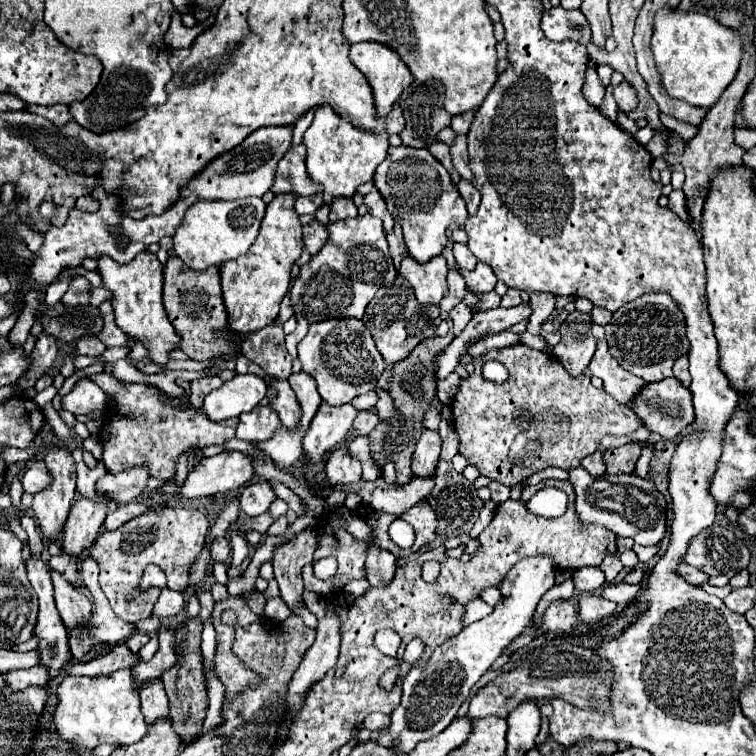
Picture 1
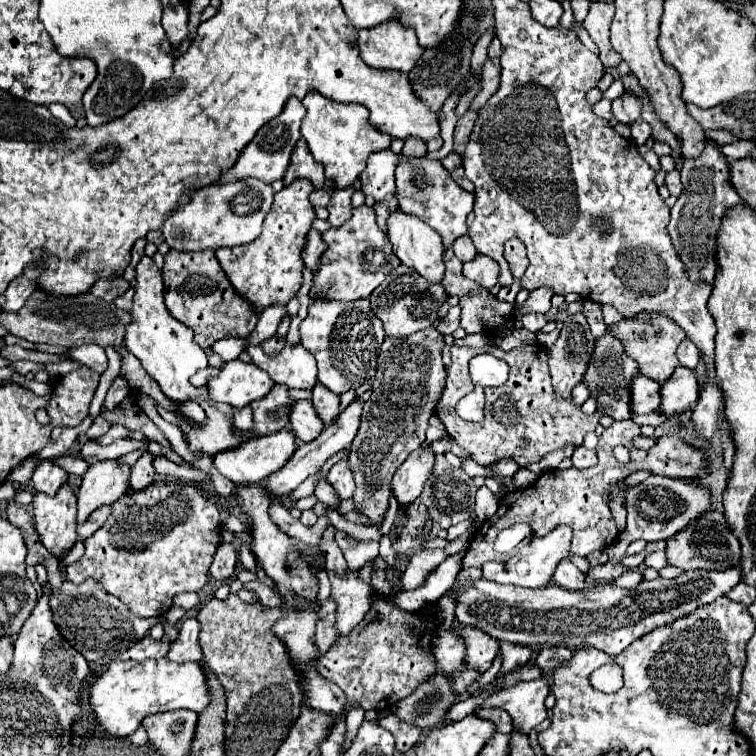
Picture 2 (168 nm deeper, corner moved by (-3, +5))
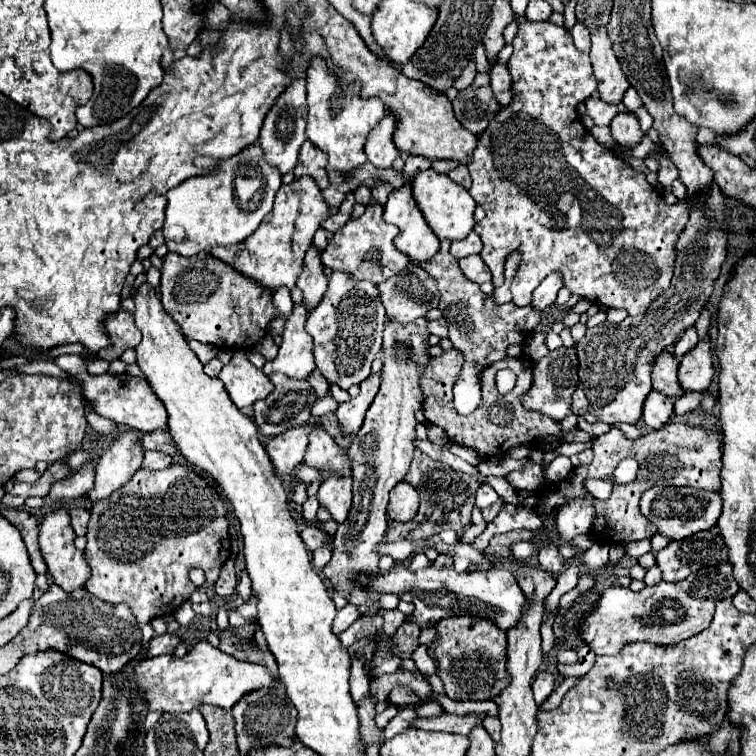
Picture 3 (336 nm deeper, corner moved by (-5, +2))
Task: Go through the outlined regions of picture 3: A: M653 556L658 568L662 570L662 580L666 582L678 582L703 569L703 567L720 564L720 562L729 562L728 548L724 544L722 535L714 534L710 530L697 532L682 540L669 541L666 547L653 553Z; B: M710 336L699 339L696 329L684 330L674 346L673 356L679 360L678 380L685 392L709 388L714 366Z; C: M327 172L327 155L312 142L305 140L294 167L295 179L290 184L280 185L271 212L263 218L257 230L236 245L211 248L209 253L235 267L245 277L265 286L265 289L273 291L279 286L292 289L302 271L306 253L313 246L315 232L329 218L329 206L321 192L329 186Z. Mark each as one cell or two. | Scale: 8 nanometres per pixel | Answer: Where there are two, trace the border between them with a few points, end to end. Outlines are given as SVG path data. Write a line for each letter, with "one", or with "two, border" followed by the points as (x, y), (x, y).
A: one
B: two, border (699, 339), (693, 348), (679, 361)
C: two, border (295, 179), (300, 175), (307, 174), (321, 189)

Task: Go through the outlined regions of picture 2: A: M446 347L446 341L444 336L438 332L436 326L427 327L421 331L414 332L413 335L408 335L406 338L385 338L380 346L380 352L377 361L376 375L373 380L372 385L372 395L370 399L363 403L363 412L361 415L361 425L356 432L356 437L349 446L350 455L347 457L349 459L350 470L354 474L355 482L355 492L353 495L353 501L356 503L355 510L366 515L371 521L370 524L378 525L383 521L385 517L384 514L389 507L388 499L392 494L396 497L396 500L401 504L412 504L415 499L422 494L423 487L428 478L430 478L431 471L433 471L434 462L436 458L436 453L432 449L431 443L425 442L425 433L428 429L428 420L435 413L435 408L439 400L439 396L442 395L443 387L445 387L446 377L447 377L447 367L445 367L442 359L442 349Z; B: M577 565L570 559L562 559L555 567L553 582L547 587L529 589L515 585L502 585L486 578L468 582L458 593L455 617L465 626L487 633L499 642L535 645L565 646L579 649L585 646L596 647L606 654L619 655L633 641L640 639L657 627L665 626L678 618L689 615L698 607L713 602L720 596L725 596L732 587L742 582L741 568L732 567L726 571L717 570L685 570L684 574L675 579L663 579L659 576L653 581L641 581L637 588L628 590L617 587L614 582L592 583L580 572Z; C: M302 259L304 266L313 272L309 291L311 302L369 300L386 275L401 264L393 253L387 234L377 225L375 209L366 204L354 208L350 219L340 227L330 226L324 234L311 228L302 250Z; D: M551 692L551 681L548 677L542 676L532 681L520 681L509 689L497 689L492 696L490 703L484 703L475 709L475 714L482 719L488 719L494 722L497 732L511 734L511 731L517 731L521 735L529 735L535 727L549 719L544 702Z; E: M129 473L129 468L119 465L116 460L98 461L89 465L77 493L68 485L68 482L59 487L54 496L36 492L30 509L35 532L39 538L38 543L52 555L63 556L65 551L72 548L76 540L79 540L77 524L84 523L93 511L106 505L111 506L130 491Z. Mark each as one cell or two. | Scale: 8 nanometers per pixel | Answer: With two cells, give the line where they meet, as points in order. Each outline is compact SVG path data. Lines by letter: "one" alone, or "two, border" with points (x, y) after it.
A: two, border (425, 442), (415, 449), (393, 472), (390, 484), (393, 493)
B: two, border (552, 583), (567, 590), (577, 591), (589, 590), (594, 584)
C: two, border (322, 234), (321, 237), (326, 247), (321, 253), (318, 268), (313, 272)
D: two, border (481, 706), (488, 704), (502, 708), (509, 715), (513, 730)
E: two, border (77, 493), (76, 508), (77, 523)

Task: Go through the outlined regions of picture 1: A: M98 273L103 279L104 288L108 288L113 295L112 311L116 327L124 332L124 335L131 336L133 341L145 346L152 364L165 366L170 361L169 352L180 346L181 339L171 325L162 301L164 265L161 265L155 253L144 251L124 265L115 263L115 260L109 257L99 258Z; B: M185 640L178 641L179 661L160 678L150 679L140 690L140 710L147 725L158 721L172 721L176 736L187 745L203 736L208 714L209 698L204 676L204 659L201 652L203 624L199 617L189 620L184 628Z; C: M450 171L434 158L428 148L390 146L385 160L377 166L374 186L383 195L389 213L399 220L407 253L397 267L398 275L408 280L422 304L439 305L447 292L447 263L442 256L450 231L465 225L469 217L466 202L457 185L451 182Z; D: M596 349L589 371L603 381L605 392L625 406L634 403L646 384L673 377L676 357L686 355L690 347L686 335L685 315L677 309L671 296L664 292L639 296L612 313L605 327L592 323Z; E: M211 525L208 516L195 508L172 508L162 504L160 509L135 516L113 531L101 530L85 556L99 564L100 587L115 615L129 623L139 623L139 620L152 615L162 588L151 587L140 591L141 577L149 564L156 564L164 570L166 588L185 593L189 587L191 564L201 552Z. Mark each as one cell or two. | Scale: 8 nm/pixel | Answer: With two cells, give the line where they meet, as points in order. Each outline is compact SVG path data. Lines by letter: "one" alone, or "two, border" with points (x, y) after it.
A: one
B: two, border (161, 679), (169, 704), (170, 720)
C: two, border (407, 253), (422, 262), (427, 261), (434, 255), (441, 255)
D: two, border (604, 327), (608, 352), (625, 369), (646, 383)
E: one

